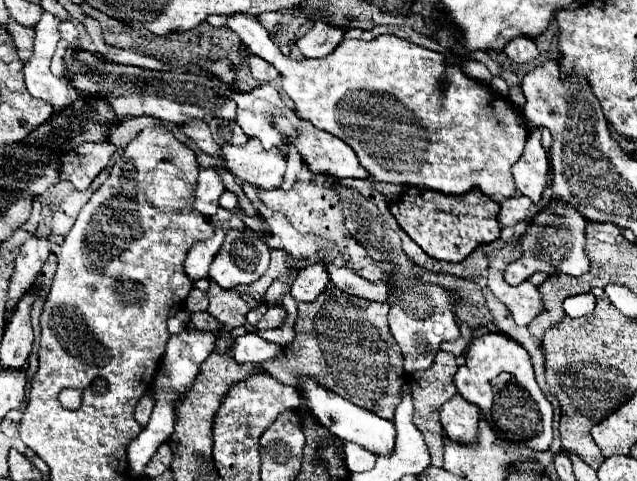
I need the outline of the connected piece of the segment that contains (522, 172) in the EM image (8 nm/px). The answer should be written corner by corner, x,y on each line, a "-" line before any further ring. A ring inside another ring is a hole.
536,128
528,136
526,148
520,160
516,162
516,166
512,168
512,176
514,176
516,190
520,194
528,196
534,204
540,202
548,178
548,158
540,144
540,128

